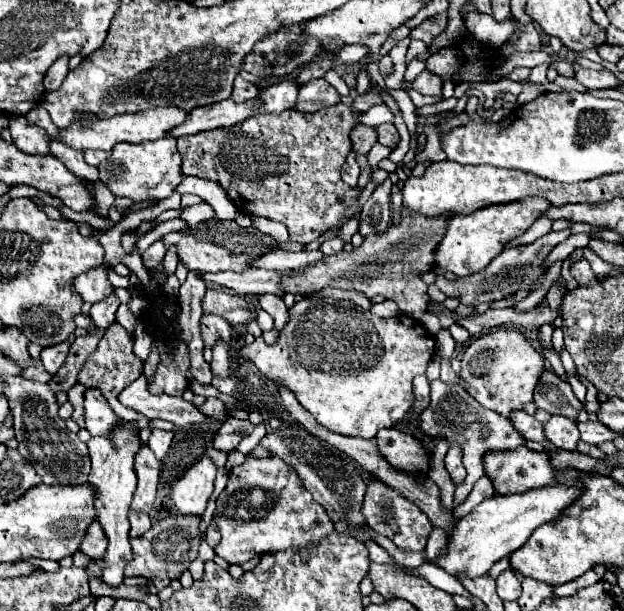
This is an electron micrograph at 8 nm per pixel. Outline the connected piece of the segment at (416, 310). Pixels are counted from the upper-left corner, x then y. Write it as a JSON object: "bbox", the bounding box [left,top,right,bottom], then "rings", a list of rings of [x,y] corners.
{"bbox":[280,206,450,320],"rings":[[[402,206],[398,224],[388,226],[388,230],[382,234],[366,236],[362,246],[354,248],[352,252],[342,250],[338,254],[324,256],[322,260],[296,272],[286,272],[280,280],[280,290],[284,294],[310,296],[324,288],[340,288],[362,292],[368,298],[384,296],[388,300],[394,300],[400,306],[402,314],[420,320],[430,300],[428,286],[422,282],[420,276],[434,268],[432,254],[424,254],[420,244],[438,244],[440,236],[444,236],[444,224],[448,220],[450,216],[444,216],[444,220],[428,220],[428,216],[408,216]]]}

